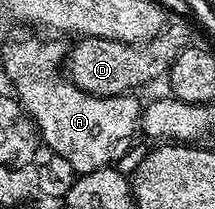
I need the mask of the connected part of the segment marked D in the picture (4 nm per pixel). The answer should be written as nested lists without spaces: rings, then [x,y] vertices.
[[[173,22],[166,23],[157,36],[152,36],[139,44],[128,44],[111,38],[103,38],[100,34],[89,34],[78,40],[81,41],[70,50],[69,61],[63,64],[63,68],[67,73],[69,83],[92,96],[124,96],[130,90],[137,90],[133,88],[143,87],[148,82],[149,76],[164,77],[169,67],[175,62],[175,58],[179,58],[179,54],[183,54],[183,50],[187,50],[194,43],[192,26],[173,24]]]

